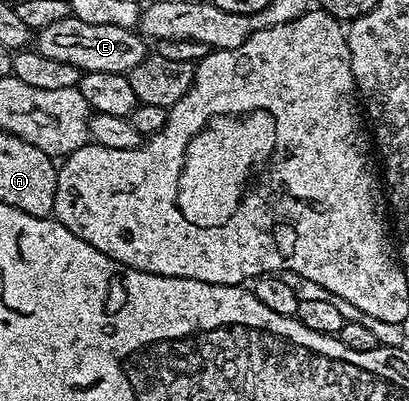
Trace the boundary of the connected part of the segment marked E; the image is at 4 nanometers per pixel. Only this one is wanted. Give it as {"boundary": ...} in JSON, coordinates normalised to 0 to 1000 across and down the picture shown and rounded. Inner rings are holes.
{"boundary":[[[181,42],[137,52],[132,62],[110,62],[83,90],[81,117],[100,132],[100,142],[130,142],[130,152],[161,152],[178,162],[196,182],[225,177],[227,182],[286,182],[308,187],[311,180],[335,172],[345,152],[355,152],[364,135],[362,100],[330,72],[296,72],[286,62],[218,62]]]}

